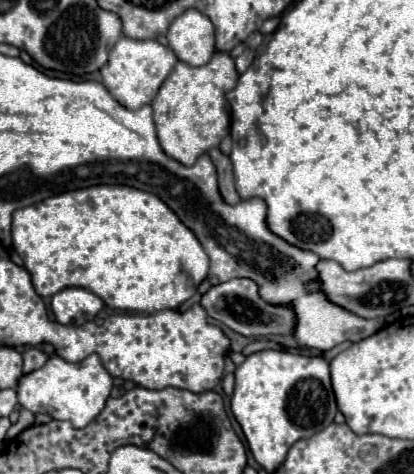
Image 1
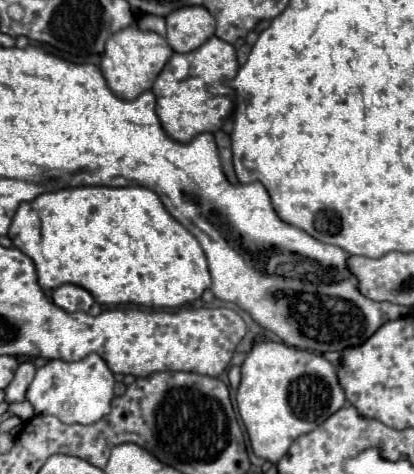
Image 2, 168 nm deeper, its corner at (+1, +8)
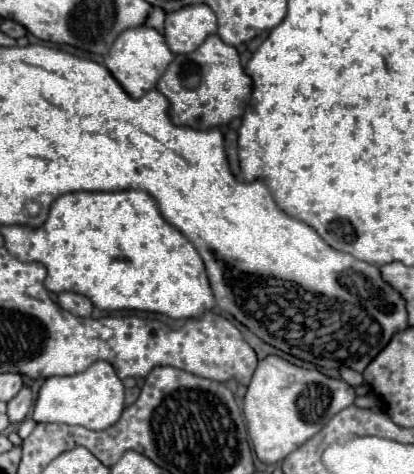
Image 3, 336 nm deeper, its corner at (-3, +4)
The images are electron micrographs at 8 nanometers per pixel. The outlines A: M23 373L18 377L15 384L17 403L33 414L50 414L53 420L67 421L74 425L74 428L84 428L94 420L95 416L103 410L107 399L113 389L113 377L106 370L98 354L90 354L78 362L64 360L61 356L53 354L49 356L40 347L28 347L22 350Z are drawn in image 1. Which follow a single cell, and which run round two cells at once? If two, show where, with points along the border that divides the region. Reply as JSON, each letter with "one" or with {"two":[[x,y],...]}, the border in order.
{"A":{"two":[[50,356],[39,367],[23,373]]}}

